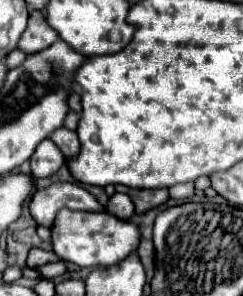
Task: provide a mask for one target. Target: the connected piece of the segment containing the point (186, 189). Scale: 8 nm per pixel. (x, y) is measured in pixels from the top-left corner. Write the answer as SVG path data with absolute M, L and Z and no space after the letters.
M178 184L176 188L168 188L170 198L188 198L194 194L194 184Z

